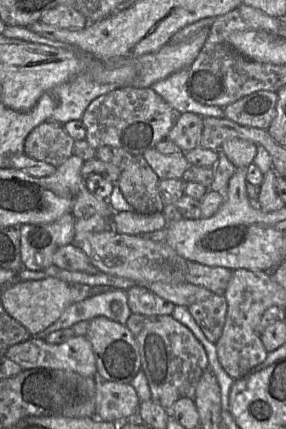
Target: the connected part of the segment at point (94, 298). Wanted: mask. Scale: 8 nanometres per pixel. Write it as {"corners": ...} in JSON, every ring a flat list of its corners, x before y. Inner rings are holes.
{"corners":[[114,289,105,293,91,295,80,302,72,303,57,321,34,337,45,339,52,332,70,328,80,321,90,321,97,316,104,316,112,321,126,325,131,314,127,292,122,289],[113,302,119,302,121,305,119,315,114,314,111,310]]}

